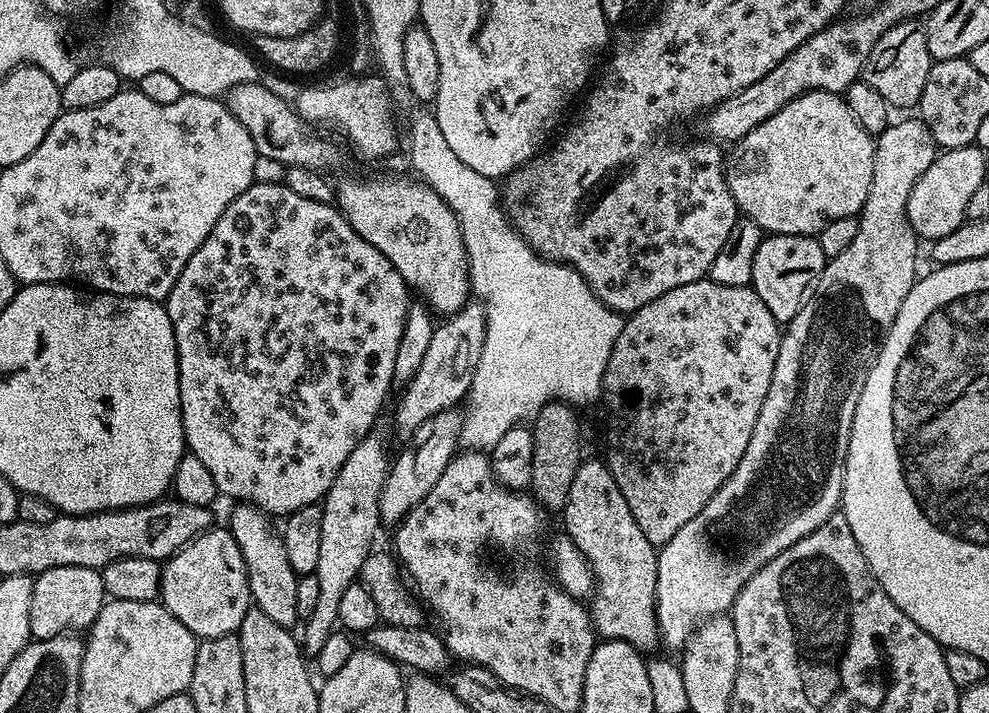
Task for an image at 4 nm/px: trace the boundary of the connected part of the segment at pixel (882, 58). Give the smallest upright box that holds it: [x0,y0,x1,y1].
[862,19,933,109]

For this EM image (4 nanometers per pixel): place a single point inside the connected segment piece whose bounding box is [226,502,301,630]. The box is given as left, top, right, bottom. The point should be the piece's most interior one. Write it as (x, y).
(273, 583)

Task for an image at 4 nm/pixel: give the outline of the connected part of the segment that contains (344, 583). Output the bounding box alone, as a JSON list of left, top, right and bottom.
[302,430,389,658]

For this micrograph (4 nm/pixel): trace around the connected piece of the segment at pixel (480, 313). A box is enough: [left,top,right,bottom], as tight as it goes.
[396,302,486,437]

